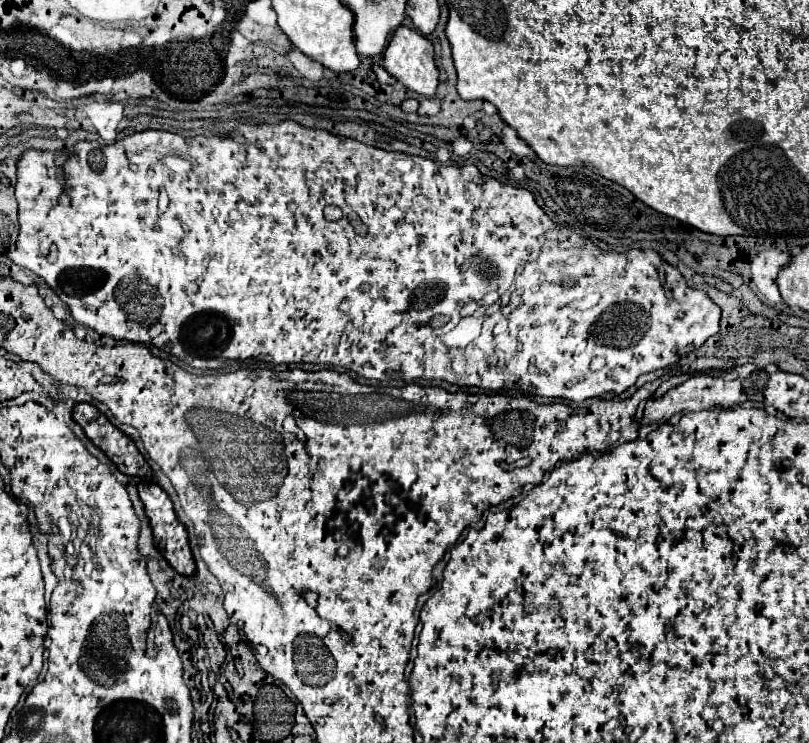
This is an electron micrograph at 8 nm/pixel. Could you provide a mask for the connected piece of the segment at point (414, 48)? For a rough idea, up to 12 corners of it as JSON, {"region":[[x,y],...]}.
{"region":[[399,26],[383,68],[409,90],[435,96],[433,44]]}

